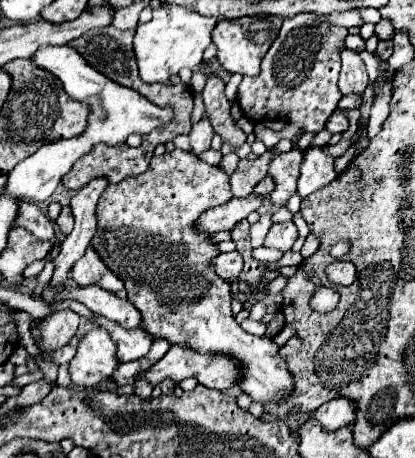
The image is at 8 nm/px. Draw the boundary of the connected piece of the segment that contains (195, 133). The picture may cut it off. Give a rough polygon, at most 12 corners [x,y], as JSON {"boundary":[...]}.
{"boundary":[[207,118],[189,132],[191,154],[201,156],[211,148],[213,128]]}

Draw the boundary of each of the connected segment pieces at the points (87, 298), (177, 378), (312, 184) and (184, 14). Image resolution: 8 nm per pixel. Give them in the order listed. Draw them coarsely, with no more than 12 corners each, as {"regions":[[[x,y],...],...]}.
{"regions":[[[45,288],[43,300],[79,300],[93,314],[139,328],[129,300],[99,288]],[[183,346],[137,374],[159,386],[197,378],[227,390],[239,380],[239,364],[227,356],[199,354]],[[307,148],[297,196],[325,188],[337,176],[333,156]],[[175,4],[133,38],[141,80],[201,64],[217,18]]]}

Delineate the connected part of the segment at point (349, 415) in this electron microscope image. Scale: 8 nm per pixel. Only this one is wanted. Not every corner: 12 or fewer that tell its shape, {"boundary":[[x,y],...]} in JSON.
{"boundary":[[337,398],[307,414],[323,430],[349,426],[355,408],[347,398]]}

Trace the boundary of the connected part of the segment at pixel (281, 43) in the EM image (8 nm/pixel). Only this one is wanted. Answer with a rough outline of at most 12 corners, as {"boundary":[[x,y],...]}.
{"boundary":[[317,14],[285,20],[243,76],[251,122],[321,132],[337,88],[345,28]]}

